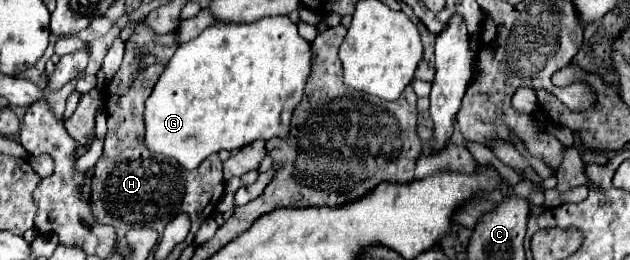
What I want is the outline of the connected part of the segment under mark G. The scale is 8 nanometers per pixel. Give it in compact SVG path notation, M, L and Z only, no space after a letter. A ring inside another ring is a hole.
M264 17L242 25L210 25L196 39L178 45L168 67L146 99L144 145L152 153L176 159L186 169L196 169L206 157L222 149L234 151L256 139L272 139L290 129L290 117L300 103L304 81L312 69L312 51L288 17Z

